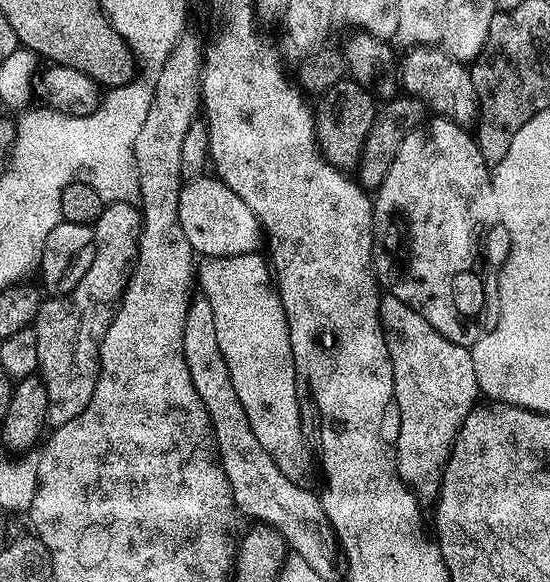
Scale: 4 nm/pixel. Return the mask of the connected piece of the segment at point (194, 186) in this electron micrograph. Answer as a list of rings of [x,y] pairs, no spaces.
[[[213,174],[190,180],[182,187],[177,221],[183,226],[183,234],[187,234],[194,253],[201,258],[257,252],[263,240],[263,227],[251,206]]]

